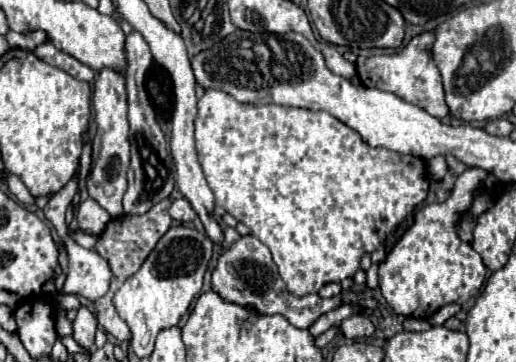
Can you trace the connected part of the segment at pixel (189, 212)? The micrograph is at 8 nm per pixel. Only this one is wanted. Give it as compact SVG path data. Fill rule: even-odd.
M178 198L170 206L170 216L174 220L182 222L182 224L188 224L188 222L192 222L196 218L196 212L192 210L192 206L190 206L190 202L186 198Z

